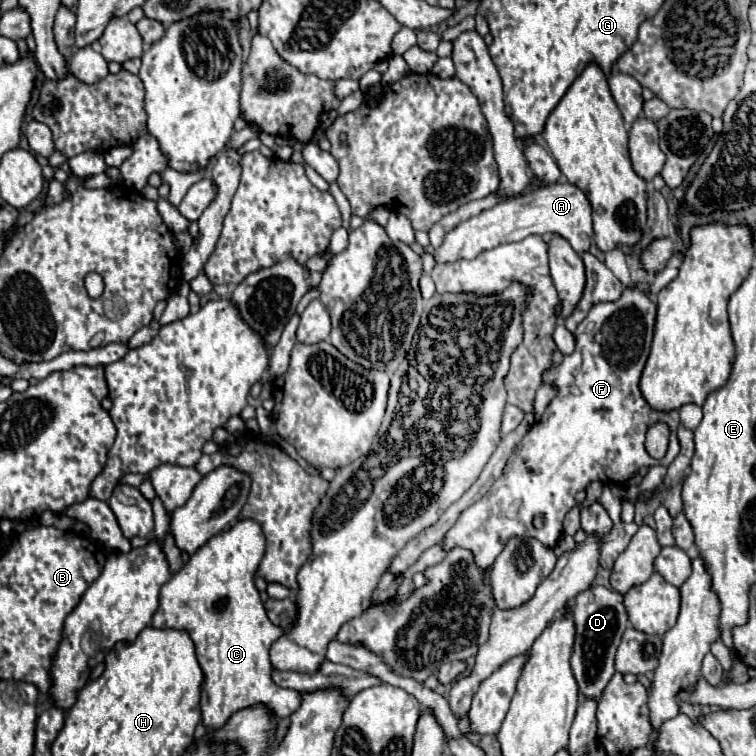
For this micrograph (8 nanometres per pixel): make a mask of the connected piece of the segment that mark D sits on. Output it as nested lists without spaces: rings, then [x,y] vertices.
[[[591,586],[585,592],[577,594],[573,614],[575,614],[577,636],[575,636],[573,656],[571,656],[571,668],[573,668],[581,694],[595,696],[595,700],[599,700],[607,680],[611,680],[611,676],[615,672],[615,668],[613,668],[615,652],[621,642],[623,630],[627,626],[623,596],[605,586]]]

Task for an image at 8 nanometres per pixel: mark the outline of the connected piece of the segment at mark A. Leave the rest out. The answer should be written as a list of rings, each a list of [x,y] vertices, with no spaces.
[[[555,182],[555,184],[543,184],[529,192],[523,192],[521,196],[507,198],[499,204],[495,204],[489,210],[483,210],[479,216],[473,216],[471,220],[459,224],[453,232],[447,234],[447,240],[437,248],[435,260],[437,262],[451,262],[457,258],[475,258],[479,252],[487,248],[495,248],[505,242],[523,240],[531,234],[537,236],[549,236],[559,234],[567,238],[577,254],[583,254],[589,250],[593,240],[593,218],[591,218],[591,202],[587,194],[569,182]]]

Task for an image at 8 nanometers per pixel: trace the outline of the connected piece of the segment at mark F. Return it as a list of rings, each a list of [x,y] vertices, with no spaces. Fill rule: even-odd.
[[[625,288],[615,302],[595,304],[575,330],[575,350],[563,356],[561,364],[551,364],[543,372],[543,384],[557,388],[543,418],[527,432],[521,444],[511,454],[503,476],[491,486],[487,496],[467,508],[455,526],[447,532],[443,544],[429,548],[409,570],[397,590],[397,596],[407,596],[413,584],[413,574],[423,572],[431,564],[439,564],[447,548],[463,546],[473,552],[475,562],[487,570],[495,556],[511,536],[537,538],[553,548],[563,534],[563,518],[577,504],[577,492],[583,492],[589,482],[625,484],[639,468],[655,464],[669,466],[679,454],[677,428],[679,412],[655,412],[645,402],[639,390],[639,378],[649,356],[657,306],[649,294],[639,288]],[[655,422],[665,422],[671,430],[669,450],[661,460],[655,460],[645,450],[645,432]],[[545,514],[543,528],[533,528],[533,518]]]

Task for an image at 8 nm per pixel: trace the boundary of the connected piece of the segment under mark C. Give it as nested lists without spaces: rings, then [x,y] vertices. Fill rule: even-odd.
[[[239,518],[207,540],[179,572],[161,588],[161,604],[153,616],[155,628],[187,630],[205,674],[201,690],[201,722],[207,730],[221,728],[231,714],[253,704],[267,704],[277,718],[291,716],[301,706],[297,690],[285,690],[271,680],[269,646],[283,632],[271,624],[255,586],[255,574],[265,554],[265,536],[257,520]]]

